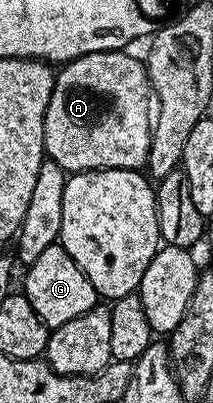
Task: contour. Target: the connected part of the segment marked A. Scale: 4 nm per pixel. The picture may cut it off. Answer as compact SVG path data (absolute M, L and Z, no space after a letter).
M126 50L122 51L98 51L88 55L80 55L78 59L71 60L70 63L62 64L58 68L53 93L49 97L49 109L45 113L43 122L43 150L46 158L52 159L61 169L68 173L78 173L80 171L106 171L107 168L125 169L134 171L142 168L149 157L149 145L151 144L151 128L153 126L153 92L151 80L147 78L147 69L142 58L134 59L127 55Z

